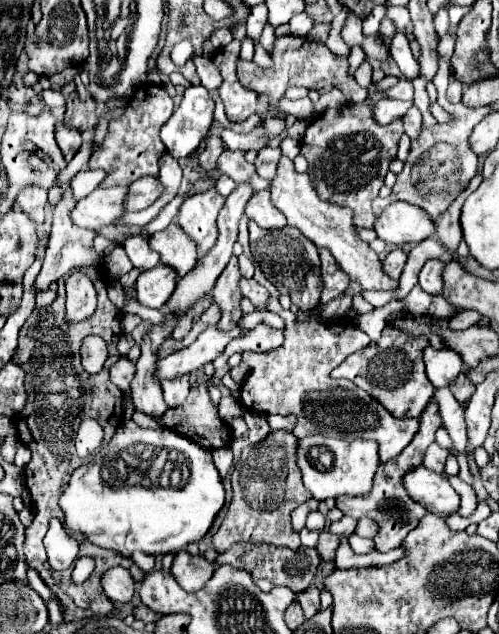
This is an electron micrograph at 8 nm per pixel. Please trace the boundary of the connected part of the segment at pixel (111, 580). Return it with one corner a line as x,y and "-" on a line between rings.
109,568
101,574
101,586
105,590
105,594
115,600
115,602
123,602
129,604
133,600
135,594
135,582
129,574
127,568

